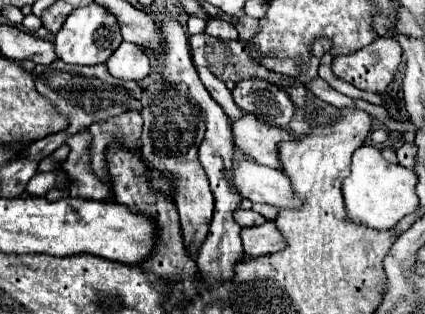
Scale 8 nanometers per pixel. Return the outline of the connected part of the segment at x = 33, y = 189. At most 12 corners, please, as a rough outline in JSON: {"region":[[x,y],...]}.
{"region":[[37,172],[28,181],[26,193],[34,197],[46,194],[55,186],[61,173]]}

